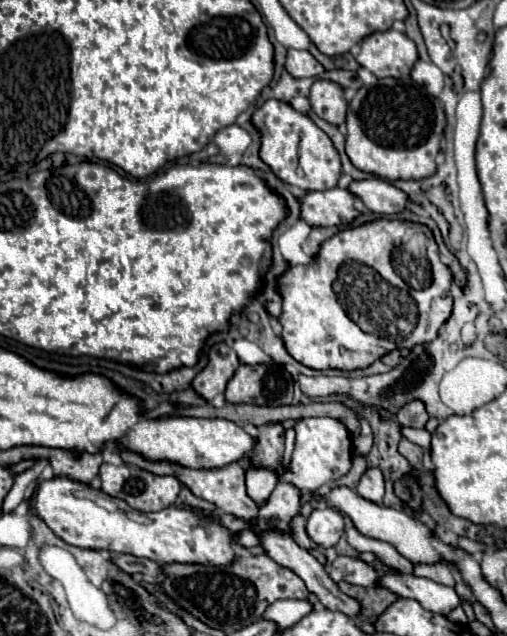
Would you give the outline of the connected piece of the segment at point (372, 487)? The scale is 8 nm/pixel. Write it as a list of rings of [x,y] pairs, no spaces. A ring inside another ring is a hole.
[[[376,468],[366,470],[364,476],[360,478],[358,486],[356,486],[356,492],[364,500],[370,500],[374,504],[382,504],[382,498],[384,498],[384,478],[382,478],[380,470],[376,470]]]

